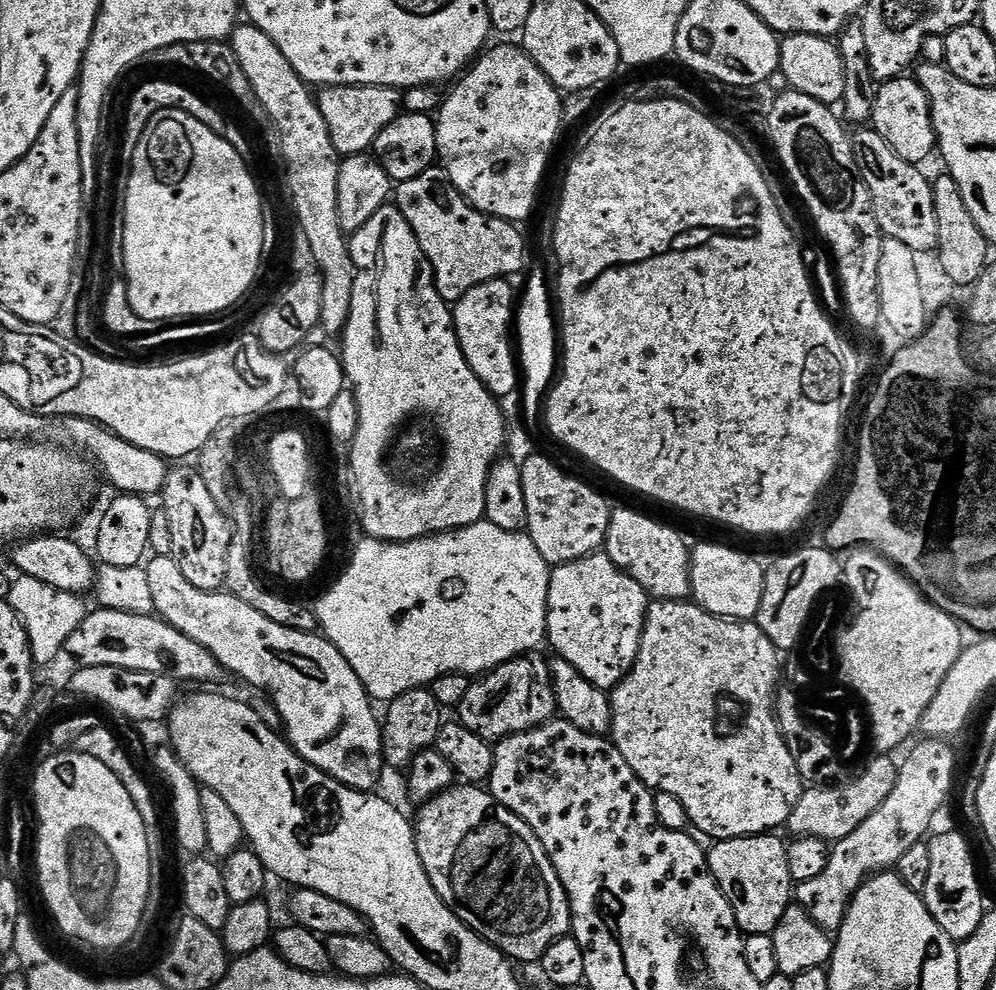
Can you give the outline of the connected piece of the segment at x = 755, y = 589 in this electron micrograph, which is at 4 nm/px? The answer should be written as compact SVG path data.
M700 544L697 548L695 545L690 571L692 596L700 607L725 620L755 621L762 606L766 579L763 566L754 557L724 544Z

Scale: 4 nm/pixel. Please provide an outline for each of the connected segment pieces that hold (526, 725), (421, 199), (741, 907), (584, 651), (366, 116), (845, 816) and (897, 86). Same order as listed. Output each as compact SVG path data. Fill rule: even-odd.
M528 654L498 666L466 690L458 709L459 723L483 740L499 742L519 732L540 728L557 715L556 695L549 661L540 654Z
M443 167L427 168L418 178L399 181L394 204L414 230L432 267L436 289L442 298L455 302L474 286L512 278L524 268L524 236L511 220L500 220L472 207L453 186Z
M779 835L743 836L733 840L721 840L713 843L707 853L708 865L712 877L730 902L736 915L740 931L751 936L769 936L775 932L778 922L784 917L794 900L794 881L790 874L788 861L788 844L779 840Z
M597 554L594 556L587 556L581 560L575 560L569 564L558 564L551 569L548 577L548 631L546 633L547 643L552 643L552 648L556 651L555 655L559 659L570 662L570 666L574 666L574 670L578 670L578 674L582 674L582 678L586 678L594 686L605 690L611 690L617 688L626 677L628 672L634 666L634 662L638 658L638 650L640 649L640 643L642 642L642 634L644 633L644 620L648 616L648 605L650 603L650 597L647 592L644 591L644 587L637 582L627 572L621 570L607 554Z
M321 87L318 103L322 118L330 130L332 145L341 157L367 153L372 143L402 112L402 96L394 88L329 88Z
M876 754L873 757L865 766L864 773L849 784L840 784L837 788L812 786L804 791L800 795L798 806L794 806L790 814L786 825L787 831L792 831L791 835L796 838L813 836L825 842L837 842L853 834L858 826L871 819L894 790L898 771L897 761L892 761L891 755Z
M915 78L885 80L875 89L870 124L891 146L894 154L906 162L923 165L923 160L931 152L937 151L936 131L932 125L932 103Z

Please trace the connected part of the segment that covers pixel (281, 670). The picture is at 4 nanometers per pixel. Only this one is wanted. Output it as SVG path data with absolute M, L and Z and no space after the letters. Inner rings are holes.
M155 556L147 561L146 571L150 578L150 595L154 598L154 612L161 620L166 621L170 626L174 626L178 630L182 630L182 634L186 634L186 638L194 638L194 642L198 642L198 646L206 646L206 650L210 650L210 654L214 654L214 658L224 668L225 673L241 676L248 684L253 684L253 689L259 690L267 695L272 704L278 710L280 722L282 725L283 735L289 744L292 745L299 756L306 762L310 762L318 770L327 772L329 776L333 776L340 784L345 784L347 788L353 788L359 792L368 792L380 780L380 775L386 772L384 763L384 737L382 735L382 724L376 720L376 712L374 701L368 692L362 686L362 682L358 678L358 674L354 674L354 670L350 666L350 662L346 662L346 658L342 658L342 654L334 645L328 641L323 635L313 634L311 632L299 632L293 628L282 626L278 622L270 622L270 618L266 618L262 614L258 614L258 610L254 610L254 606L246 606L246 602L242 602L236 596L227 590L218 592L203 592L194 586L190 586L190 582L186 579L186 574L182 574L182 570L178 570L178 562L173 560L171 556Z

